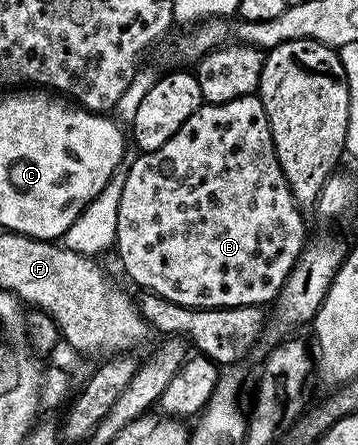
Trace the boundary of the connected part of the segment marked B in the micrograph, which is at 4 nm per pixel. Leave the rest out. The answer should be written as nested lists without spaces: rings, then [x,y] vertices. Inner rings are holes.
[[[257,94],[245,95],[236,101],[227,103],[206,103],[160,149],[143,151],[139,159],[127,169],[122,179],[122,192],[118,198],[118,210],[112,216],[112,232],[118,238],[118,259],[126,270],[126,275],[143,292],[159,295],[176,305],[209,309],[212,307],[256,307],[273,304],[282,286],[292,273],[292,269],[302,256],[308,236],[306,223],[302,220],[303,208],[292,197],[292,189],[284,179],[284,169],[280,169],[280,161],[276,161],[276,145],[272,145],[272,129],[268,125],[268,113],[264,113],[264,105]]]

